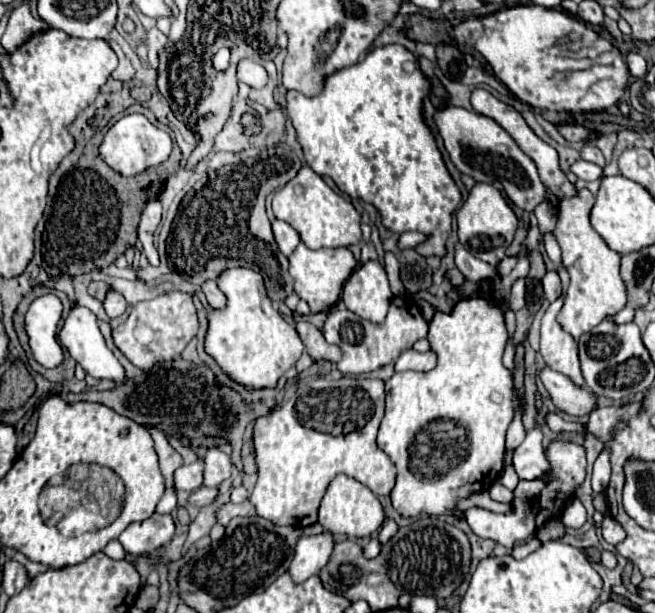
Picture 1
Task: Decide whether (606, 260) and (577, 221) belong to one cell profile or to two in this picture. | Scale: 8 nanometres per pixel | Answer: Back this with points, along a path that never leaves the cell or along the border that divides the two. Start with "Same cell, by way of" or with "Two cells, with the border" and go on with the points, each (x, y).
Same cell, by way of (589, 241)

